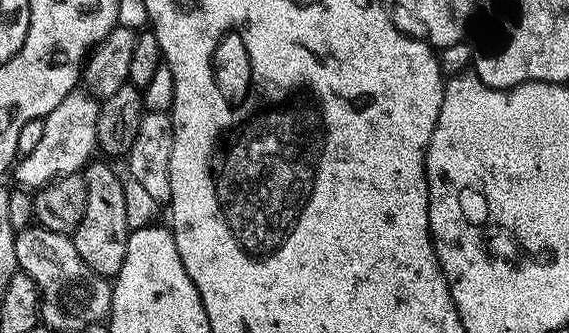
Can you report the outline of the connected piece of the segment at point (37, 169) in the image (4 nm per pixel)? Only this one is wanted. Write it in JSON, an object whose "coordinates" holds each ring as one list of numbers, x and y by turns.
{"coordinates":[[75,90,67,94,67,98,63,98,63,102,59,102,59,106,45,116,43,138,35,150,16,161,18,182,25,188,36,190,61,176,81,172,94,159,93,152,98,151,96,122,99,121,100,108,98,97,88,90]]}

